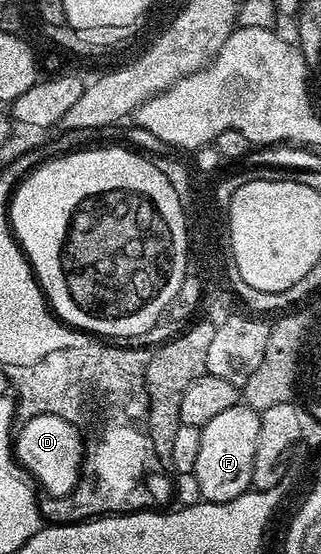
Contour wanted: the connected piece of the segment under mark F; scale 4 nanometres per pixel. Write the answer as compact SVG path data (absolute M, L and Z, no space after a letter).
M239 404L208 420L206 426L201 427L200 452L196 455L196 468L193 474L200 484L200 492L207 502L227 502L236 500L236 496L251 489L252 464L256 460L256 440L260 440L260 413L250 406Z

